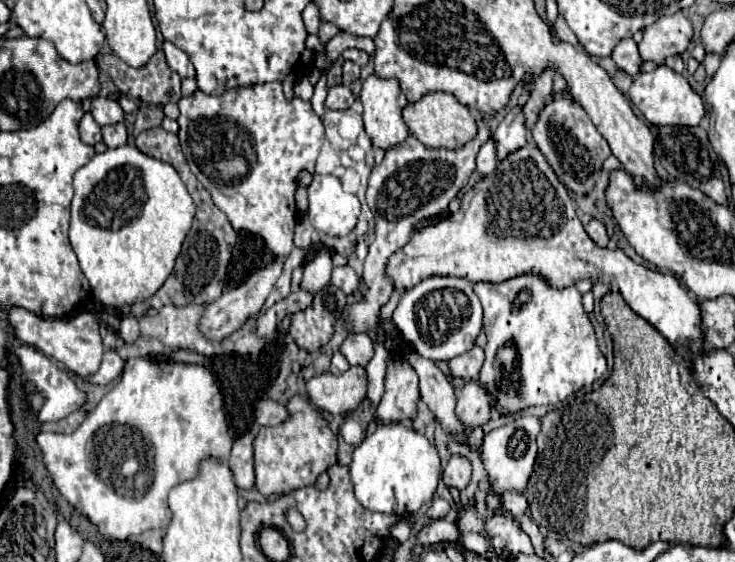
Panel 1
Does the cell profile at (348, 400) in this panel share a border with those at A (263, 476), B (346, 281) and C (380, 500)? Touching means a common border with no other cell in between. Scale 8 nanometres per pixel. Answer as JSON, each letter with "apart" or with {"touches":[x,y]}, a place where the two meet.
{"A":{"touches":[313,404]},"B":"apart","C":"apart"}

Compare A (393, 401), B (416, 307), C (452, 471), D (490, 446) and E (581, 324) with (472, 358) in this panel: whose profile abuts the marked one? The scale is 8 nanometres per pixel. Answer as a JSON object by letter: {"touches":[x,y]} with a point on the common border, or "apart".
{"A":"apart","B":{"touches":[462,353]},"C":"apart","D":"apart","E":{"touches":[482,364]}}

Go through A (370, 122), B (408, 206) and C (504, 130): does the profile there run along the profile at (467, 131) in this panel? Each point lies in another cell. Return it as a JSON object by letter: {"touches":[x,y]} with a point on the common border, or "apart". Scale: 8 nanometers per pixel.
{"A":{"touches":[404,120]},"B":{"touches":[447,147]},"C":"apart"}

